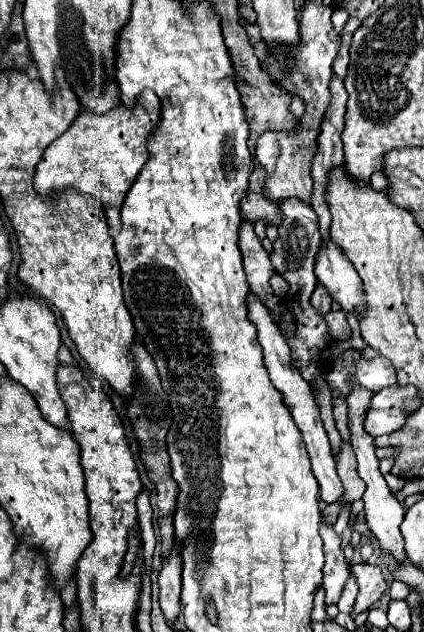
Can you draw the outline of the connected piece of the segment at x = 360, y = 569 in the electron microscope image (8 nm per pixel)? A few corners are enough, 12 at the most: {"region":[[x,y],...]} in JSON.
{"region":[[351,565],[359,585],[355,613],[363,613],[387,589],[381,569]]}

